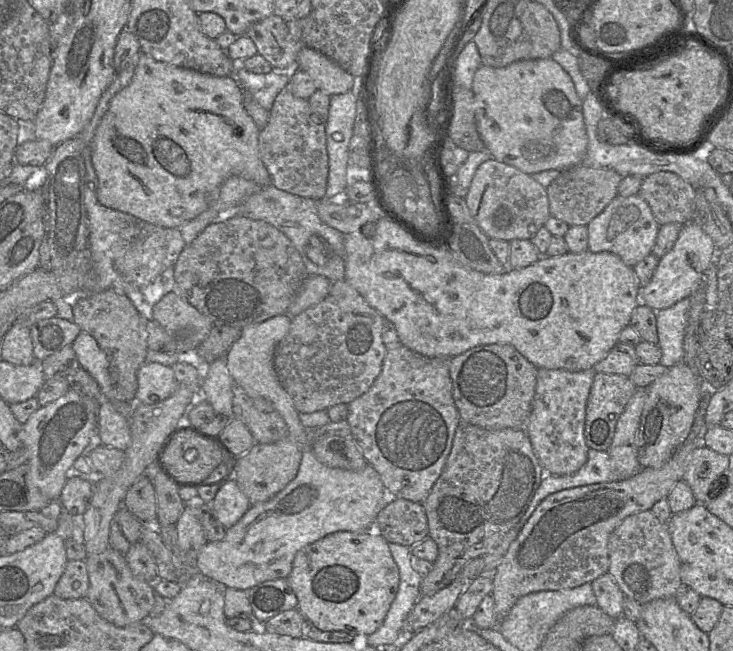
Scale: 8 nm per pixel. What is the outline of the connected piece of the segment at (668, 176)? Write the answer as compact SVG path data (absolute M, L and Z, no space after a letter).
M673 172L646 176L637 194L647 202L659 225L686 224L693 218L695 190Z

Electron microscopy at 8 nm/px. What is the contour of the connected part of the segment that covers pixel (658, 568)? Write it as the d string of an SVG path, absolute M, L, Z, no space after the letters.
M651 510L638 512L626 517L609 537L609 569L625 597L641 605L652 600L675 597L682 585L681 561L673 545L668 524L661 522Z

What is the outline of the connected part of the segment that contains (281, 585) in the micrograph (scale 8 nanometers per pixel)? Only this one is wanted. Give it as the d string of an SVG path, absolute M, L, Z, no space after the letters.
M285 578L268 580L244 591L259 622L265 623L283 611L298 608L297 597Z

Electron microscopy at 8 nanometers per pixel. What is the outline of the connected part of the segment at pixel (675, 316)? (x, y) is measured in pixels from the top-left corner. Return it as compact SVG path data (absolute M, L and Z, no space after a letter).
M685 298L673 306L656 311L658 346L662 351L660 364L667 368L684 362L684 337L688 326L690 298Z

